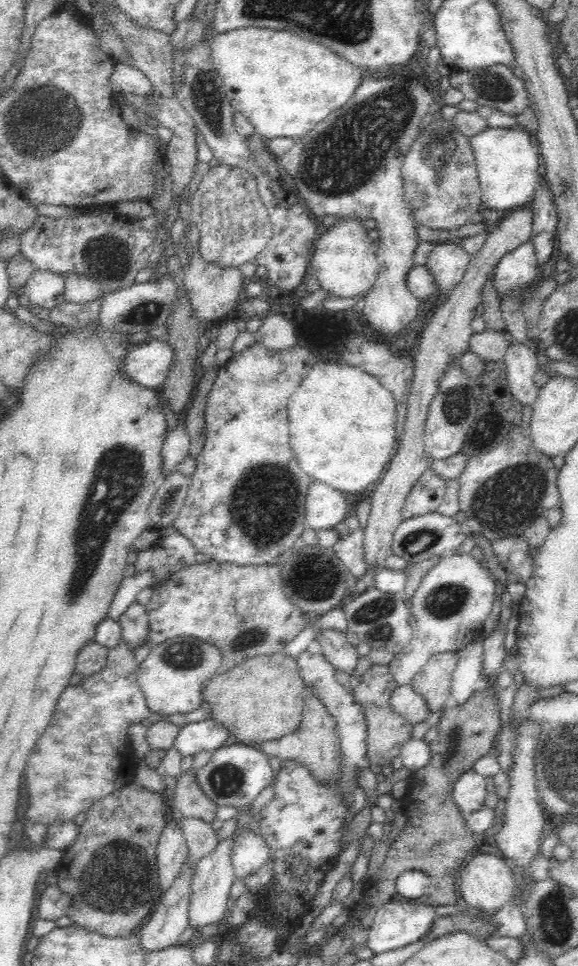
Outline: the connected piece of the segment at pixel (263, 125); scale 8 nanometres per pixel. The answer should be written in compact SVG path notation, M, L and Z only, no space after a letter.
M246 26L230 30L226 34L214 35L211 43L211 57L214 68L222 77L222 90L232 103L235 112L241 112L254 127L256 135L271 138L299 139L308 134L318 122L322 122L332 110L344 106L362 80L362 70L352 66L348 60L326 50L322 44L306 42L286 30L270 30Z

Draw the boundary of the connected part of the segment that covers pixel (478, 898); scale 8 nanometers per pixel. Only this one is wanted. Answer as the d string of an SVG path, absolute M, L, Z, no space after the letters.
M478 854L459 872L460 893L467 908L475 908L480 915L490 915L513 899L515 877L511 866L500 854Z

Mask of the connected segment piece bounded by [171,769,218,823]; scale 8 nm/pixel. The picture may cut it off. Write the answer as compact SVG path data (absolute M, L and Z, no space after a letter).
M194 769L177 778L172 792L171 806L186 818L196 818L210 823L216 819L218 805L215 805L198 787Z

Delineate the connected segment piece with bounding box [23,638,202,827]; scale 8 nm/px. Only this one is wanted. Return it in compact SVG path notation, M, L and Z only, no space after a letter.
M121 638L109 649L106 664L100 672L62 690L52 722L40 736L23 772L29 796L26 820L47 827L64 824L133 780L137 759L129 748L127 730L130 724L148 718L152 723L168 720L182 727L202 720L202 706L199 705L196 710L183 715L162 717L152 713L137 683L135 660L135 650Z

